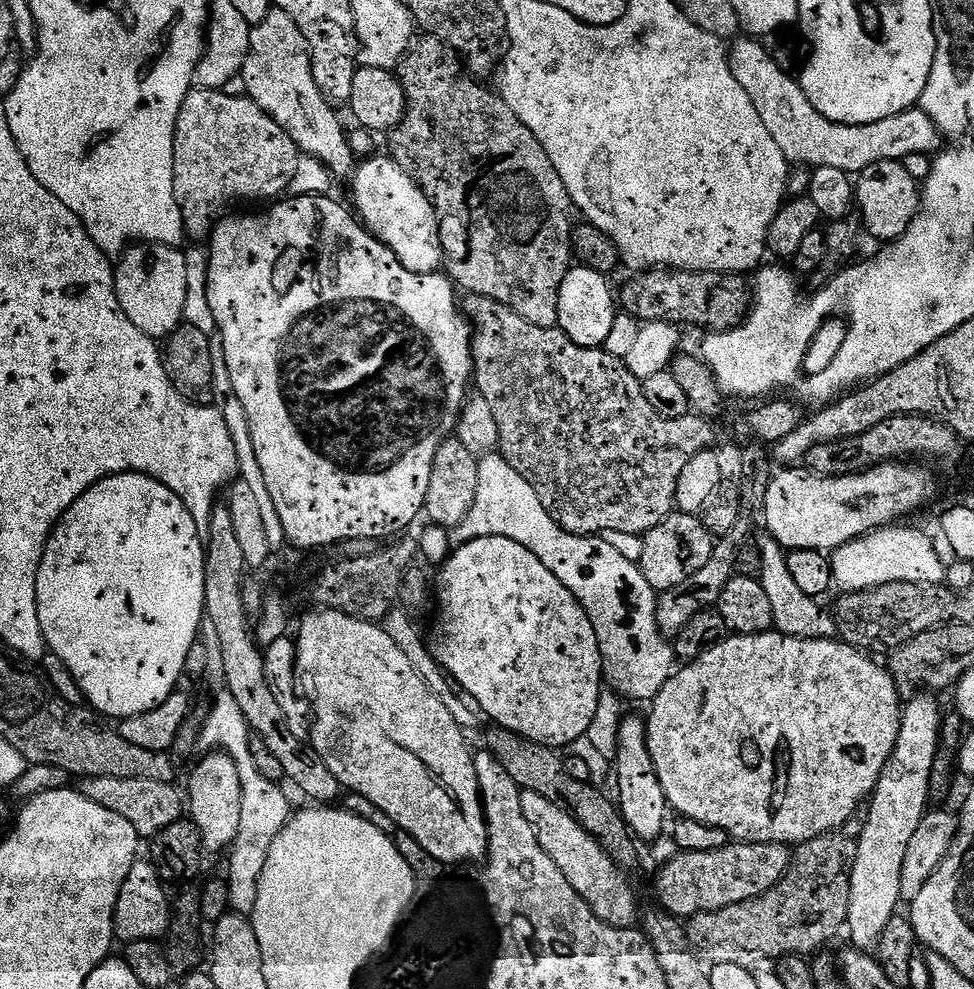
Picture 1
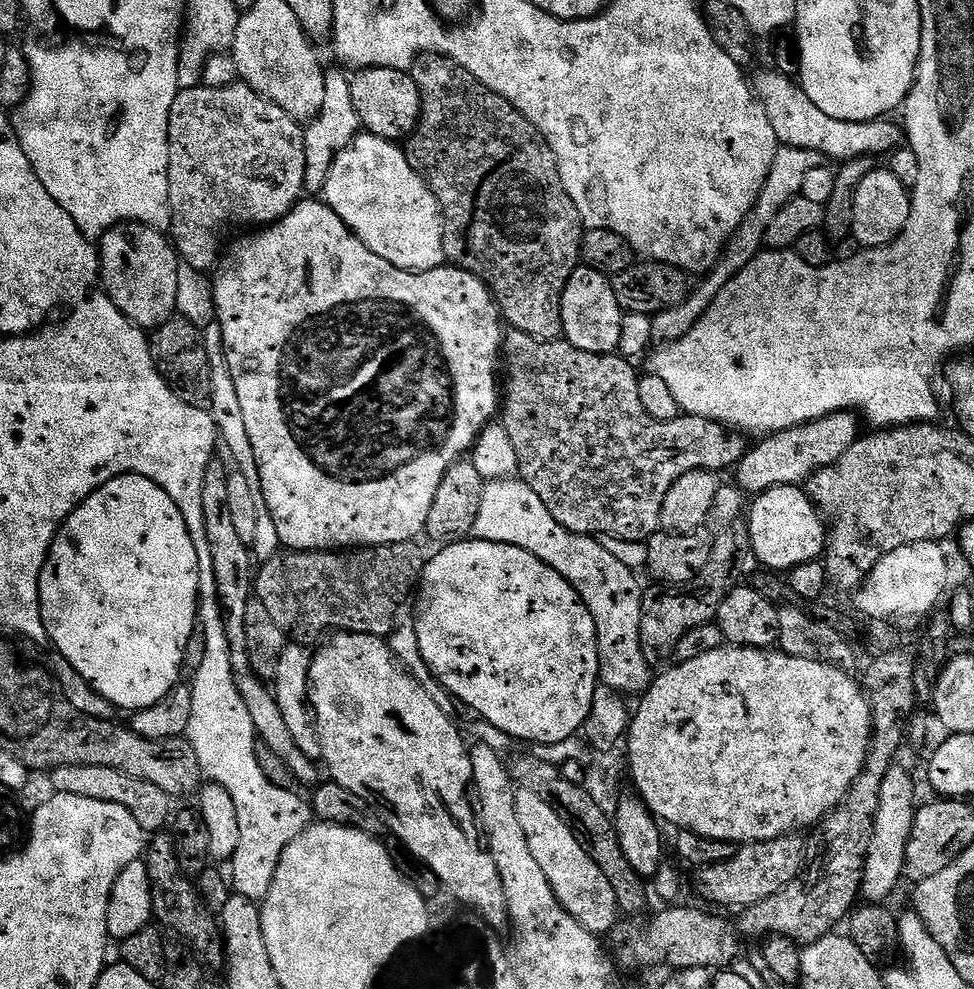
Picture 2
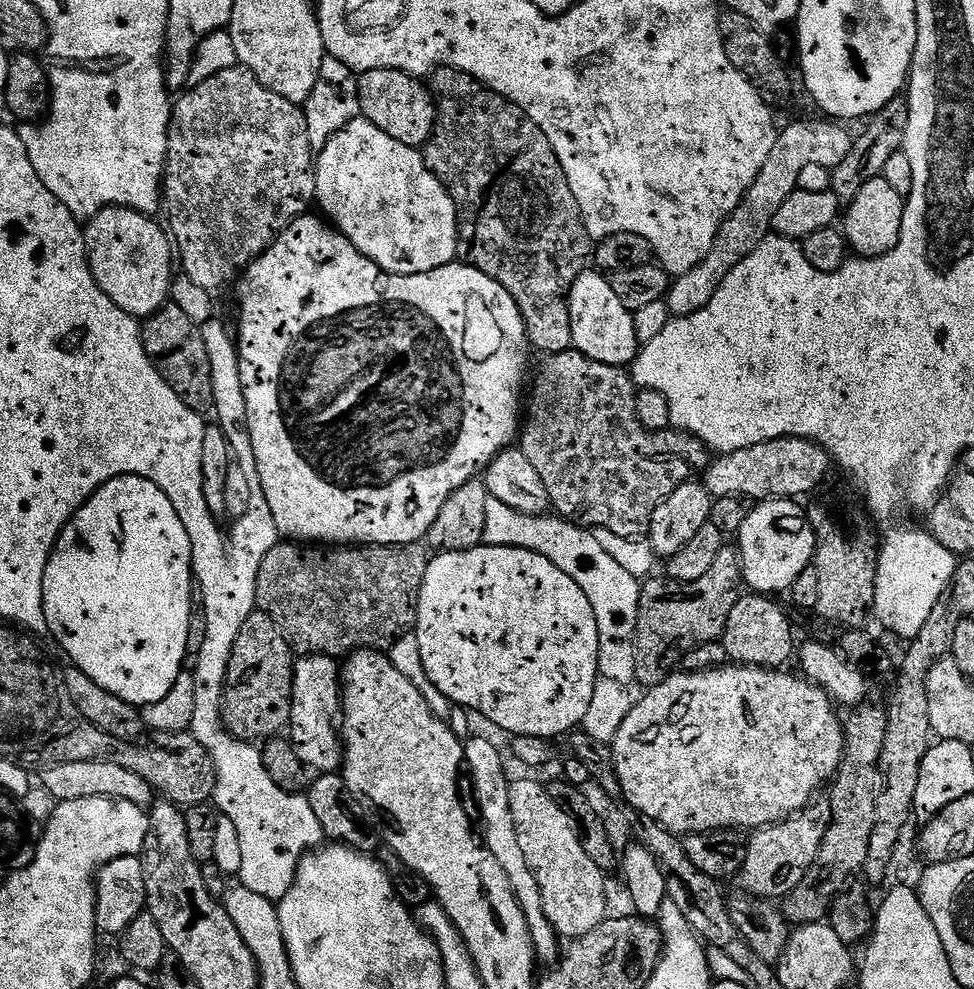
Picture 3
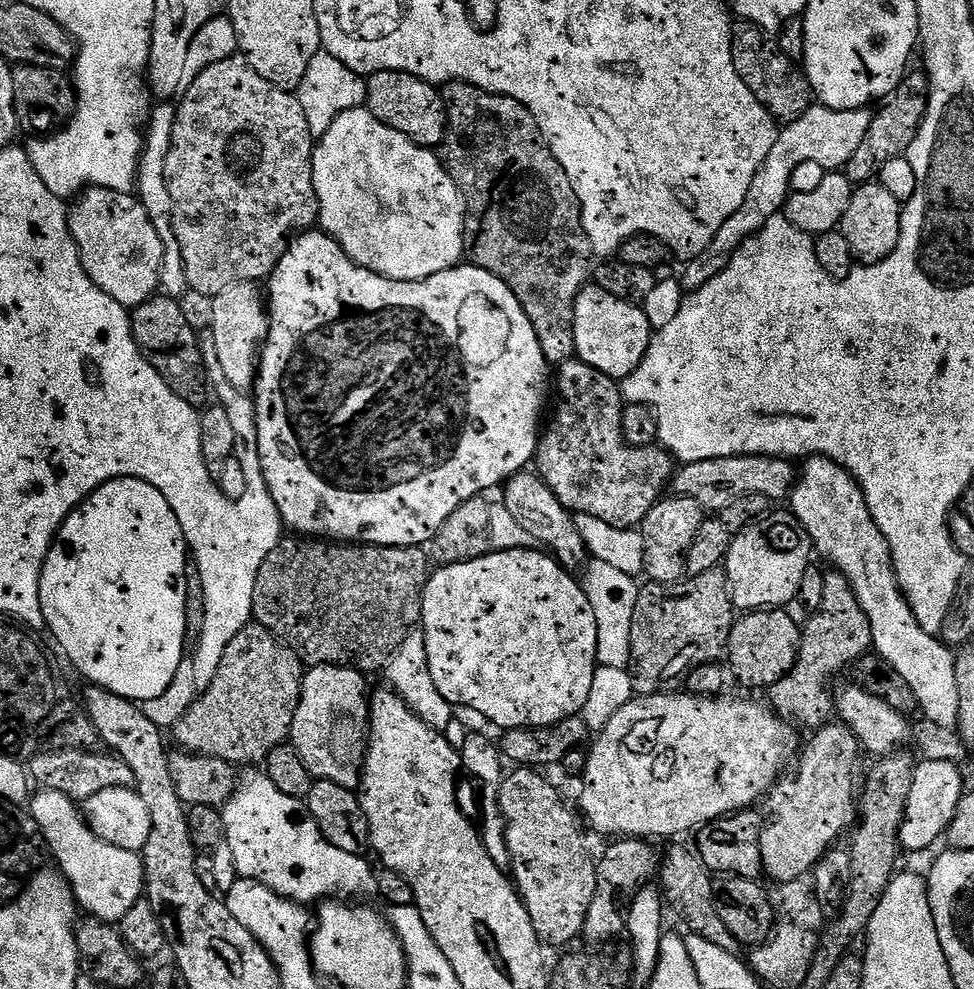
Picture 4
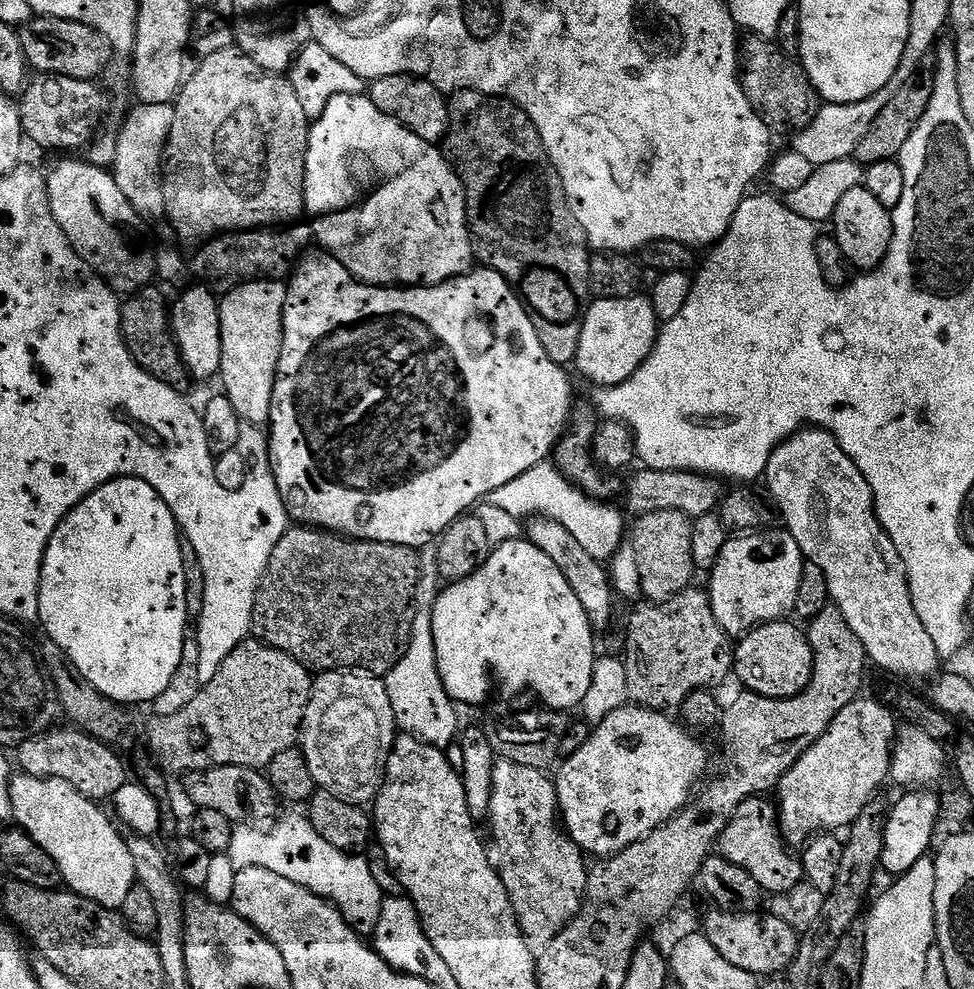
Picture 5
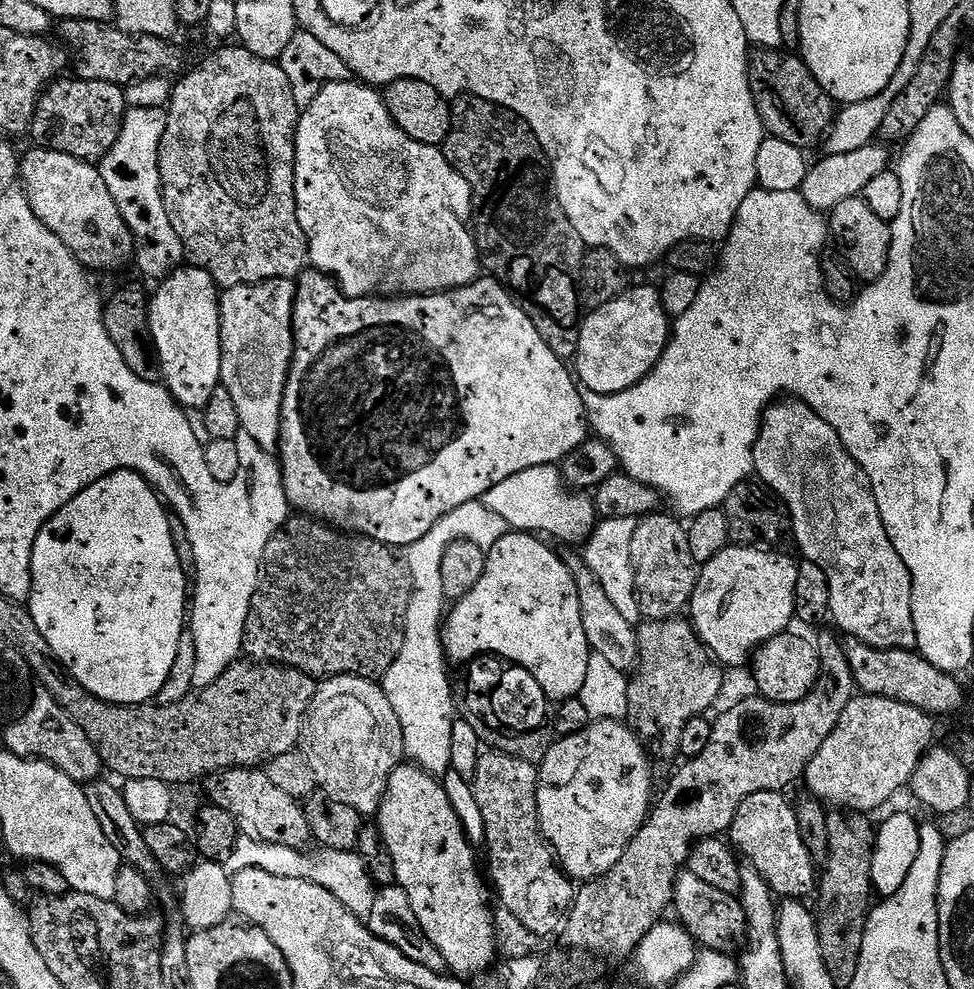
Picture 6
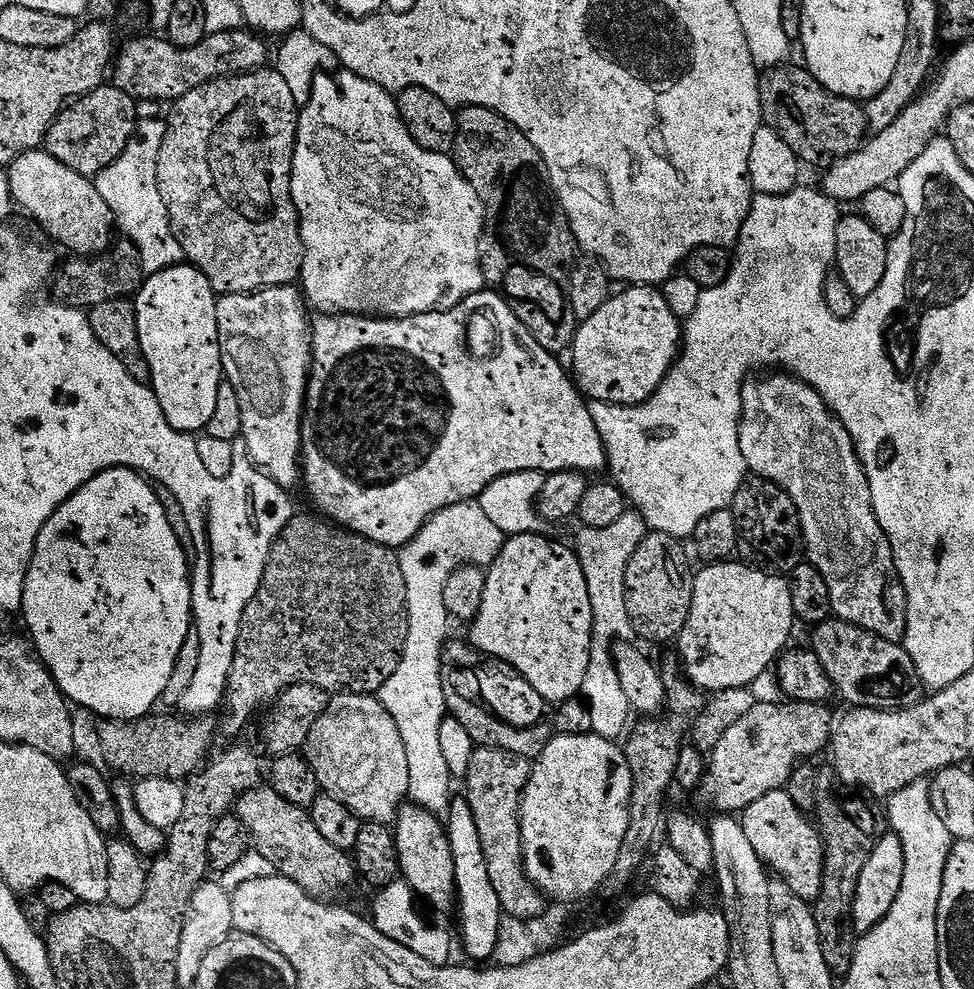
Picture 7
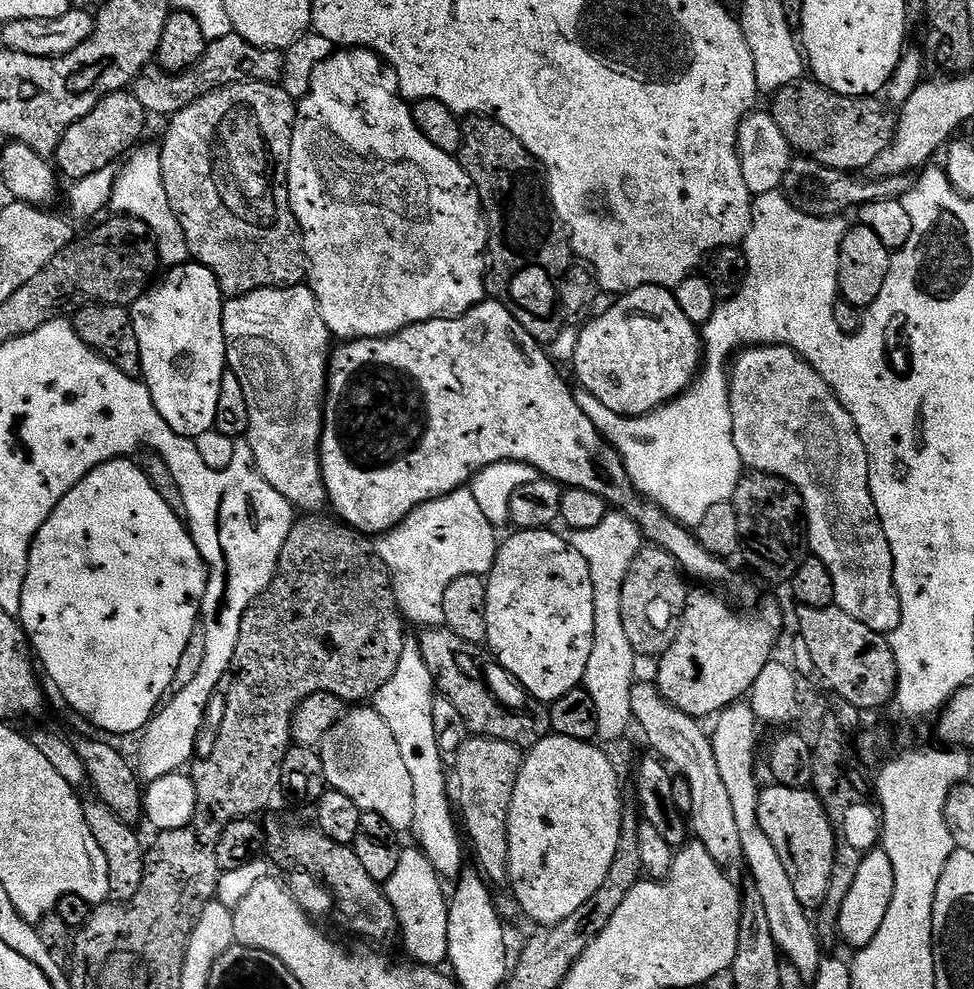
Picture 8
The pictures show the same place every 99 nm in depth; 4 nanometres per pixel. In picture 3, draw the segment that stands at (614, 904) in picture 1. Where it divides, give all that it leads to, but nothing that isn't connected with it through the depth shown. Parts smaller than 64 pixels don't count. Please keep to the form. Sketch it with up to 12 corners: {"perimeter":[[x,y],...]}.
{"perimeter":[[536,780],[509,783],[518,846],[557,937],[609,915],[606,873]]}

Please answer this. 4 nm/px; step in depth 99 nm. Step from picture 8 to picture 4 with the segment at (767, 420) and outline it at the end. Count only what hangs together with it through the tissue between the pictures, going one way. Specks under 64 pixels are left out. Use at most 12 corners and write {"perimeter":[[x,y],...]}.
{"perimeter":[[803,461],[790,511],[850,582],[875,655],[955,729],[956,652],[910,610],[858,482]]}

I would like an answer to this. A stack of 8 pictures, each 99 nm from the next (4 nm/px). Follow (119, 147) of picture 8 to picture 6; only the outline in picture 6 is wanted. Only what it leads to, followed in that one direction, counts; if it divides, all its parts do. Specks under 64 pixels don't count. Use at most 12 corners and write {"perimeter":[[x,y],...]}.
{"perimeter":[[60,78],[30,136],[49,152],[99,162],[124,125],[124,88]]}

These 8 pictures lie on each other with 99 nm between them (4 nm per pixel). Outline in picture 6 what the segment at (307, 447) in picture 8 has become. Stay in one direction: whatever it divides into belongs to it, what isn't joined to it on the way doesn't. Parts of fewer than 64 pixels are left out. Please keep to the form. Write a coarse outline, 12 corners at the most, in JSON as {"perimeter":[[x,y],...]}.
{"perimeter":[[296,284],[220,297],[220,383],[270,453],[296,349]]}

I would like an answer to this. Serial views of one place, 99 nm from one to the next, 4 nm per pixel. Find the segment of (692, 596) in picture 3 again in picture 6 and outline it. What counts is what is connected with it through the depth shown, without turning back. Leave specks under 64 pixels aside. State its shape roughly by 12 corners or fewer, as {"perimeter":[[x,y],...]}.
{"perimeter":[[687,619],[644,622],[628,720],[657,761],[726,672]]}

